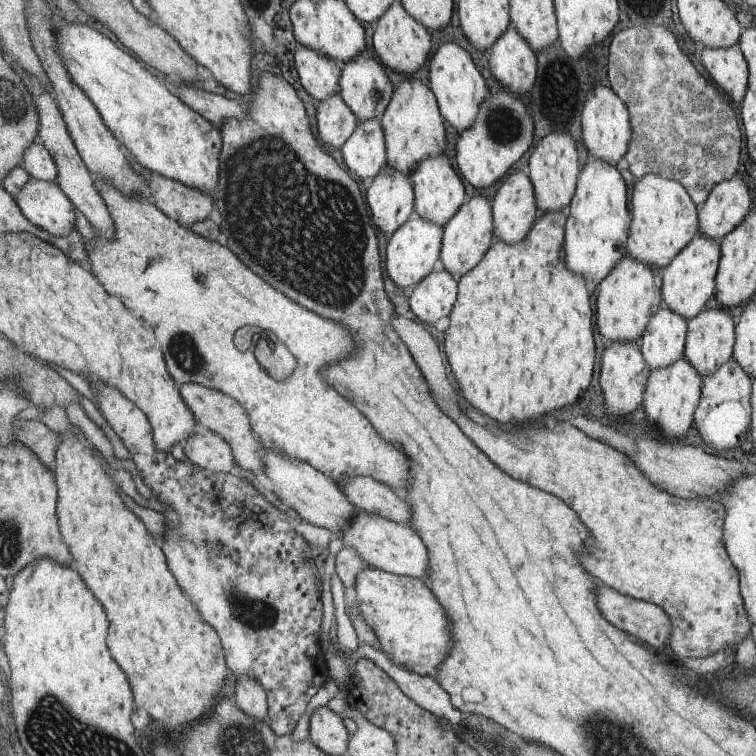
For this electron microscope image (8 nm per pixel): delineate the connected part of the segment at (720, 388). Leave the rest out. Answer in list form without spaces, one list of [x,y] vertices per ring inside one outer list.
[[[730,359],[712,376],[704,377],[703,396],[696,408],[696,428],[702,440],[716,450],[732,451],[739,448],[751,427],[751,378]]]

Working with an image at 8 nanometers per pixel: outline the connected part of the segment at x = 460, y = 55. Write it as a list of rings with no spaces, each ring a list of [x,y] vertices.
[[[454,42],[445,43],[447,44],[441,45],[436,56],[430,60],[430,88],[435,93],[436,100],[439,100],[439,111],[444,115],[444,120],[460,134],[467,131],[479,116],[481,105],[488,96],[488,86],[464,48]]]

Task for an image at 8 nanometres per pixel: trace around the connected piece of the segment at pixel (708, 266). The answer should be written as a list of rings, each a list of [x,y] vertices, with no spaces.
[[[695,236],[694,239],[684,247],[675,260],[664,267],[664,284],[661,291],[664,295],[665,306],[679,313],[685,319],[694,318],[704,310],[710,296],[715,294],[715,278],[720,262],[719,242],[705,237]]]

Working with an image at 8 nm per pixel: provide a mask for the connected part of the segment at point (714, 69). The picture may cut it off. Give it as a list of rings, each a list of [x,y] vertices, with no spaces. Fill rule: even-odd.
[[[737,44],[727,49],[702,49],[700,62],[730,101],[734,100],[736,104],[743,101],[748,88],[749,68]]]

